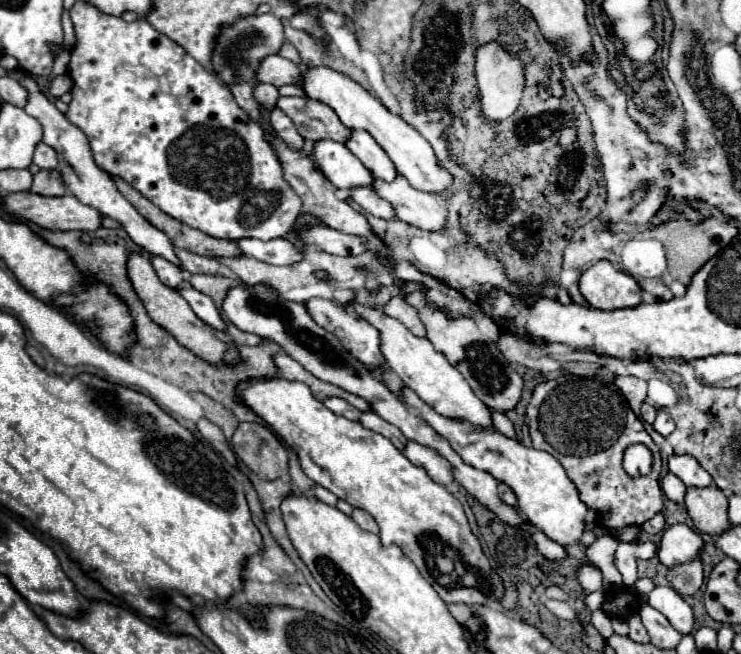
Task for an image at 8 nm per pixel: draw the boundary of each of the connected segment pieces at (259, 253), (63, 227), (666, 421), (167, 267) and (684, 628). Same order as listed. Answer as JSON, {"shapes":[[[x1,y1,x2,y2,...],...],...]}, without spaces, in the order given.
{"shapes":[[[240,239,236,241,244,255,256,257,270,265,292,265,302,259,302,251,292,245,288,239,272,239,272,241,260,241,260,239]],[[30,191,28,193,12,193,12,195,6,195,6,199,4,199,4,211,12,213,18,219,32,221,32,223,36,223,40,227,60,229,60,231,70,231,70,229,76,229,76,231,94,231,94,229,98,229,102,225,100,211,96,211,90,205,80,203,74,195,44,197,44,195,36,195,36,193,30,193]],[[658,409,658,417,656,417,656,421,654,421,654,429,656,429,662,437,668,437,668,435,676,429,676,425,674,425,674,421,672,421,672,417,668,415,666,409]],[[152,257,150,261,152,261,152,265,154,265,154,269,156,269,158,277,160,277,160,281,162,281,166,287,170,287,170,289,182,287,182,283,184,283,184,273,182,273,176,265,172,265,172,263,168,263,166,259,160,259,160,257]],[[656,587,648,593,648,603,658,609,670,625,682,635,690,633,694,627,694,615,690,605,672,589,672,587]]]}

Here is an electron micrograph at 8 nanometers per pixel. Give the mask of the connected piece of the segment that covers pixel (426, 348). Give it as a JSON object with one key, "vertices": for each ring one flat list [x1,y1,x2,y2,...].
{"vertices":[[338,289,338,291,334,291,334,301,338,301,344,307,348,307,360,319,368,321,370,325,374,325,380,331,380,339,382,339,382,345,380,347,382,347,382,355,386,357,386,365,426,405,430,405,436,413,440,413,444,417,450,417,450,419,466,419,474,427,480,427,480,429,494,429,490,409,474,395,472,387,468,387,468,381,448,363,448,359,442,353,438,353,432,347,432,343,428,339,420,339,420,337,412,335,410,329,406,329,400,321,384,315,384,311,380,311,380,309,370,309,370,307,364,307,364,305,354,303,354,291,352,289]]}

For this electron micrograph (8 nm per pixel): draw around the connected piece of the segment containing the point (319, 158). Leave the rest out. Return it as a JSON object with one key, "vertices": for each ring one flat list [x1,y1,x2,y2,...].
{"vertices":[[316,141,314,157,324,177,338,189,372,189,372,173,352,155,352,151,338,141]]}

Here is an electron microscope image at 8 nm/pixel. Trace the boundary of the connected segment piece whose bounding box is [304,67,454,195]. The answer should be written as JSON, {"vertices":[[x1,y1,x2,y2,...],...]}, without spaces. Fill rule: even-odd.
{"vertices":[[312,67,304,73,304,91,310,99,330,105,346,127,368,131,374,137,374,141,388,153,388,157,396,165,398,173,402,177,406,177,412,187,432,193,432,195,440,195,440,193,446,193,448,187,454,183,452,173,440,165,430,143,412,125,408,125,402,117,390,113,376,97,372,97,368,91,364,91,350,77,346,77,338,71,332,71,328,67]]}

